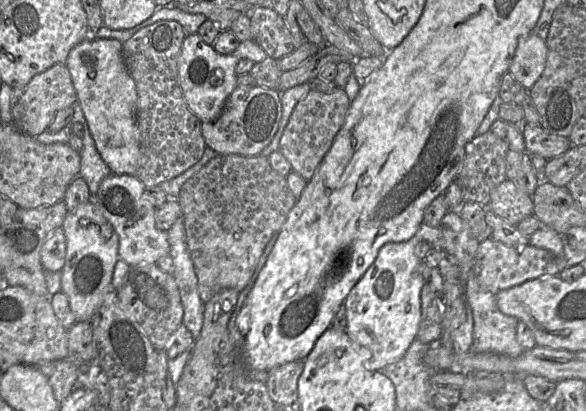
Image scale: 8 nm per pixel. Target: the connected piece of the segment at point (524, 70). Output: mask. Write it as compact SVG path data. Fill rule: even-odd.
M531 32L519 38L508 72L525 89L530 90L542 75L546 61L546 42Z

